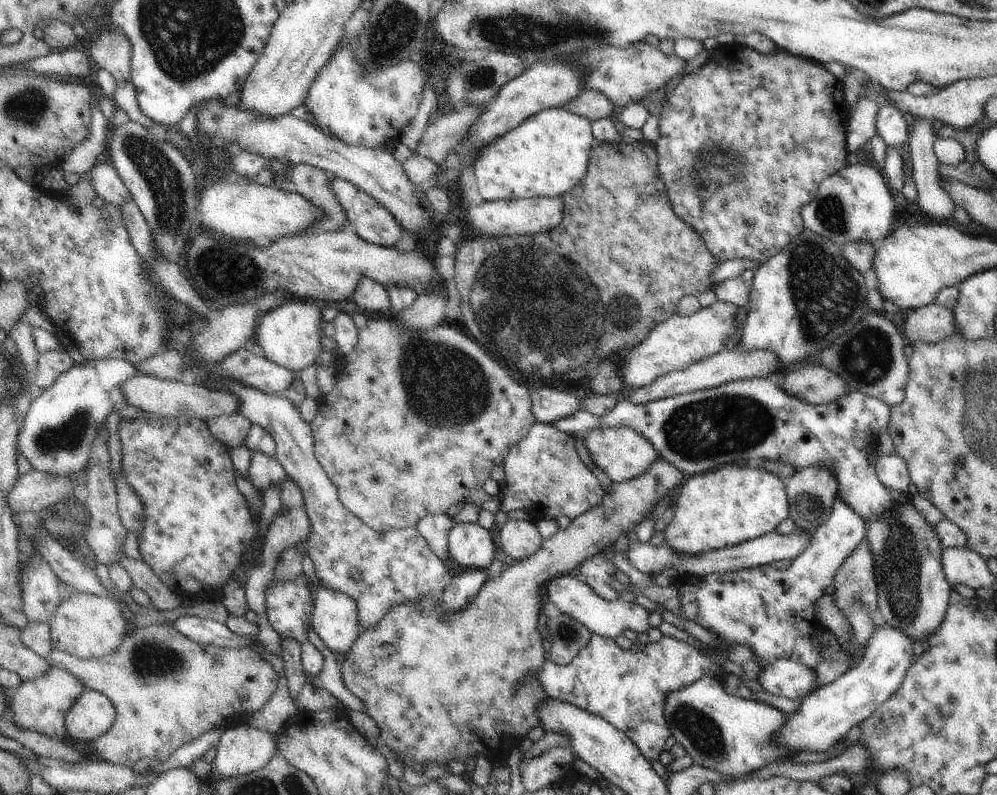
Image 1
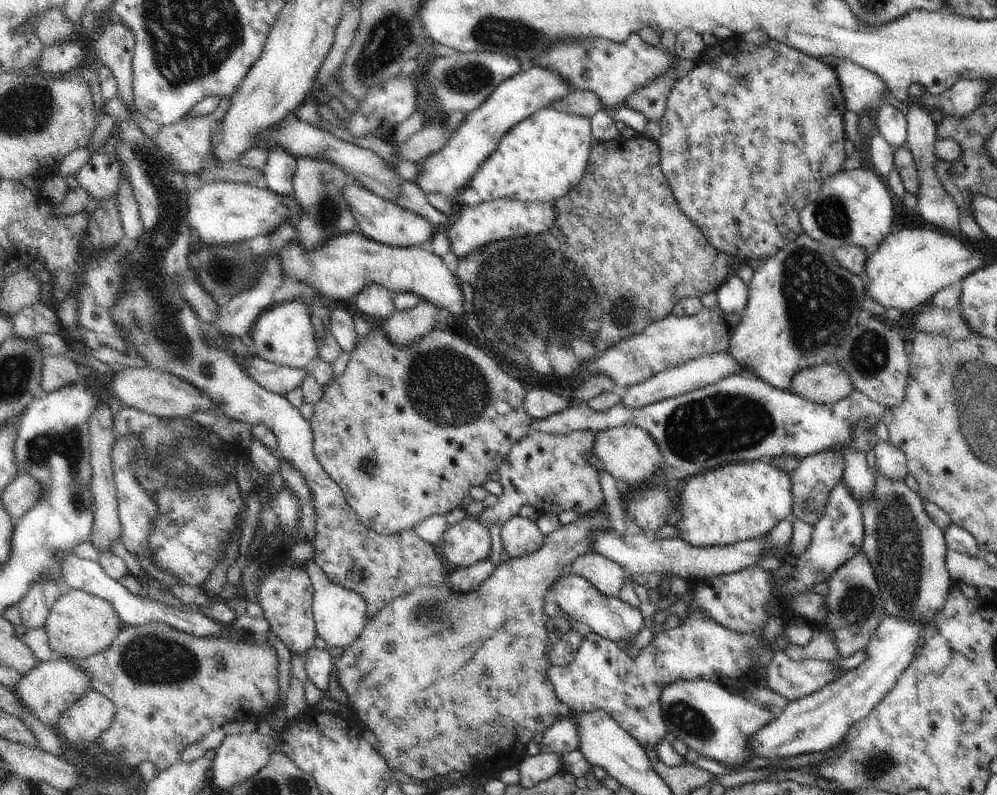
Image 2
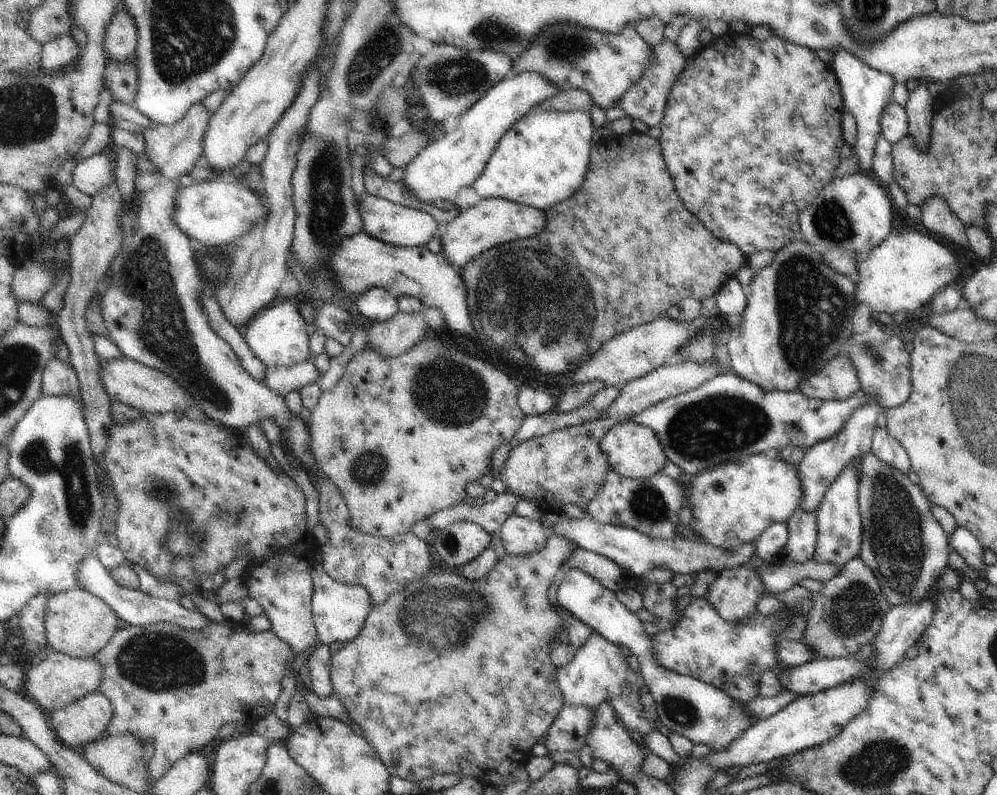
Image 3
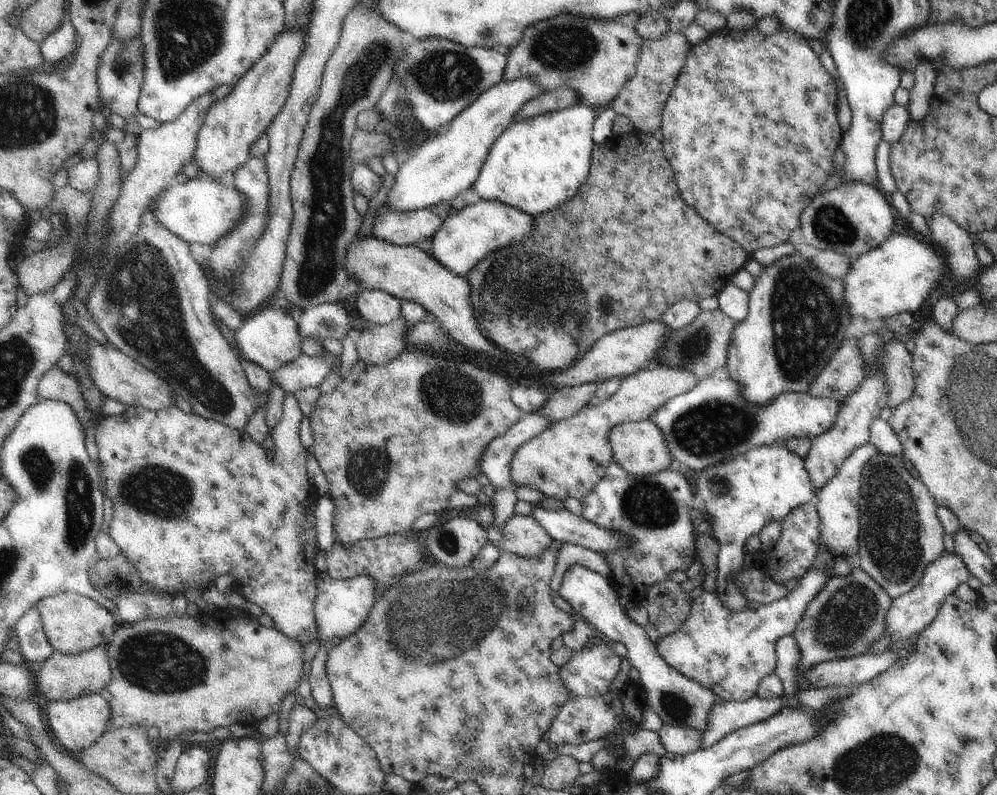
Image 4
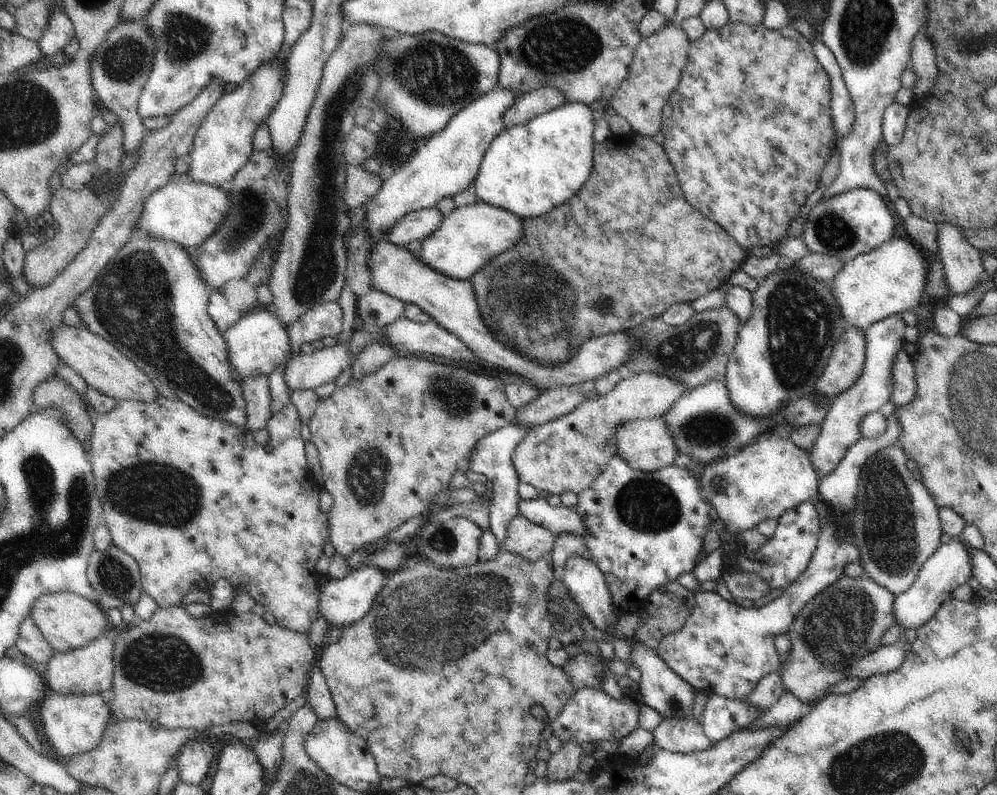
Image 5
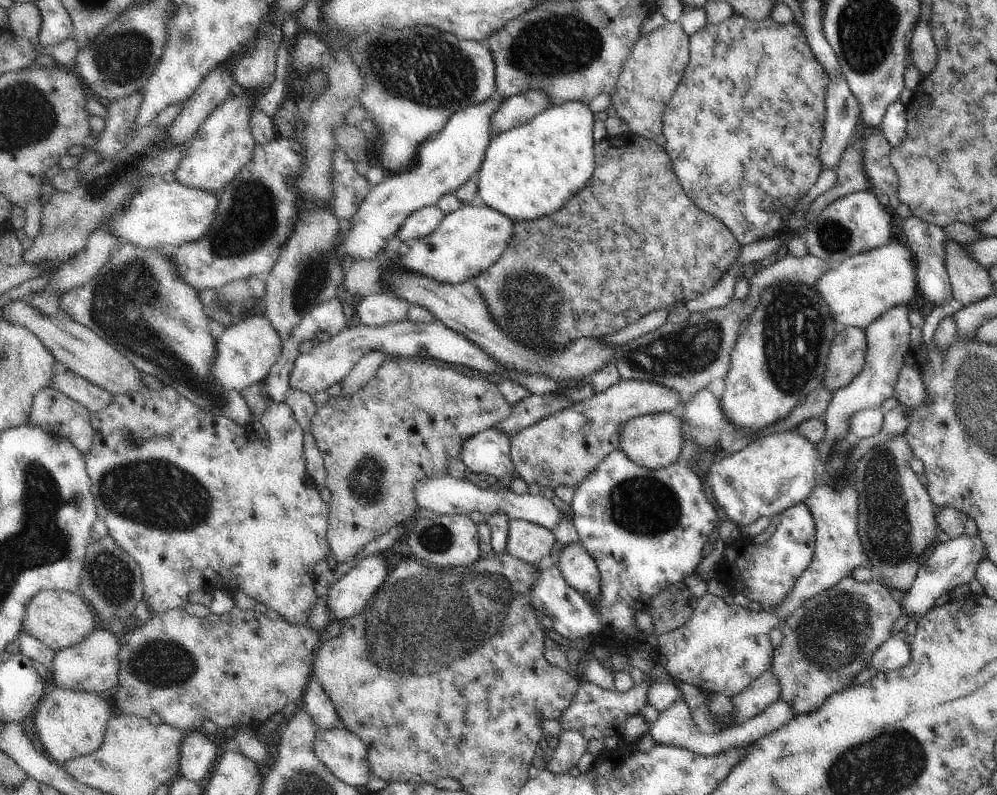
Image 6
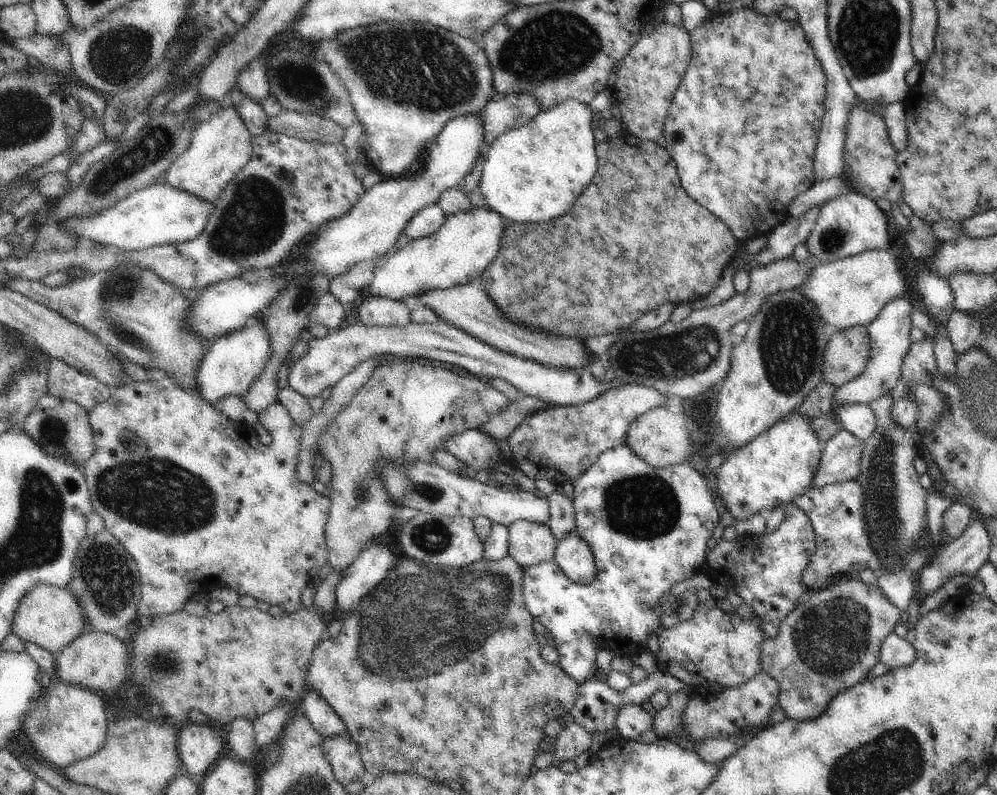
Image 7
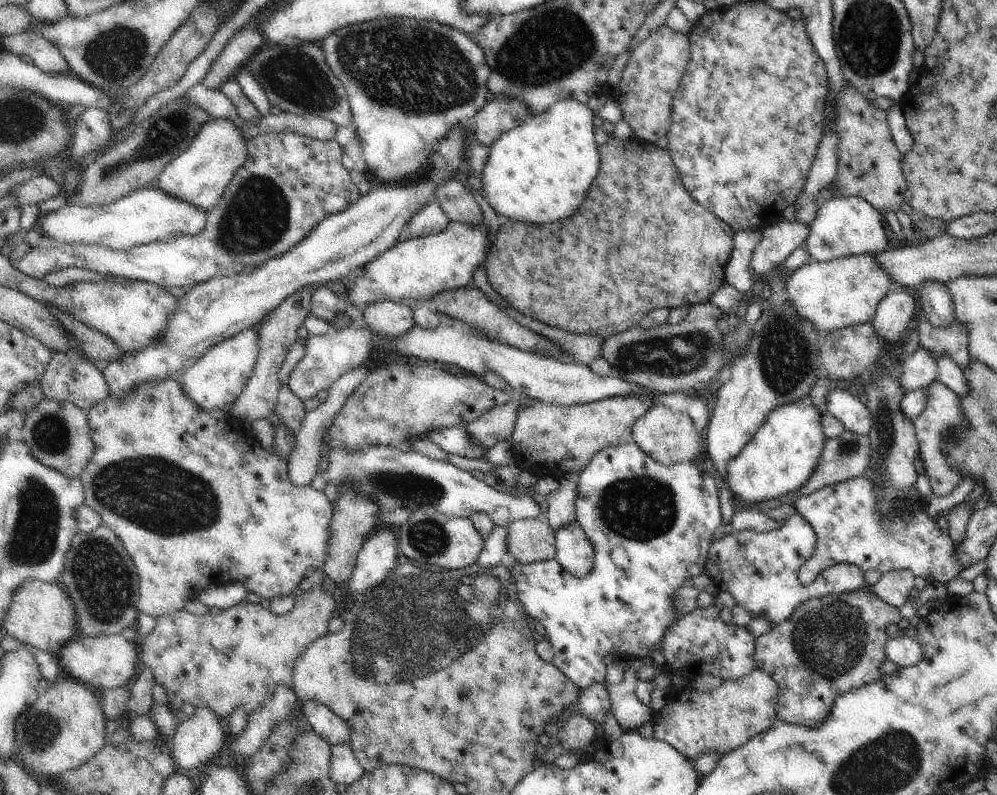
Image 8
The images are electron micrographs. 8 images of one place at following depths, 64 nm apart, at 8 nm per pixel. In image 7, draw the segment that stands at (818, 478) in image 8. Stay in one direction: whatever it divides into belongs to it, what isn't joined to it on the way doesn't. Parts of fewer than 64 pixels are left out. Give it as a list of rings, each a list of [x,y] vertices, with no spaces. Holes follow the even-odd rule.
[[[839,428],[839,432],[831,436],[827,444],[821,448],[823,456],[813,476],[813,484],[809,488],[825,488],[831,484],[845,484],[855,480],[863,448],[865,448],[863,440]]]

